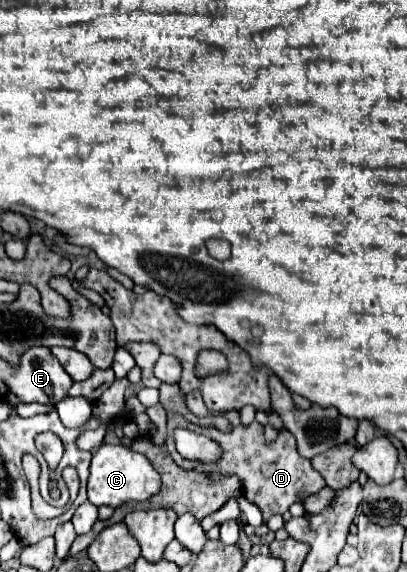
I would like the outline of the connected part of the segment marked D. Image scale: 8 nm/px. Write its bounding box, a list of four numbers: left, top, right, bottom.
[165,412,325,522]

